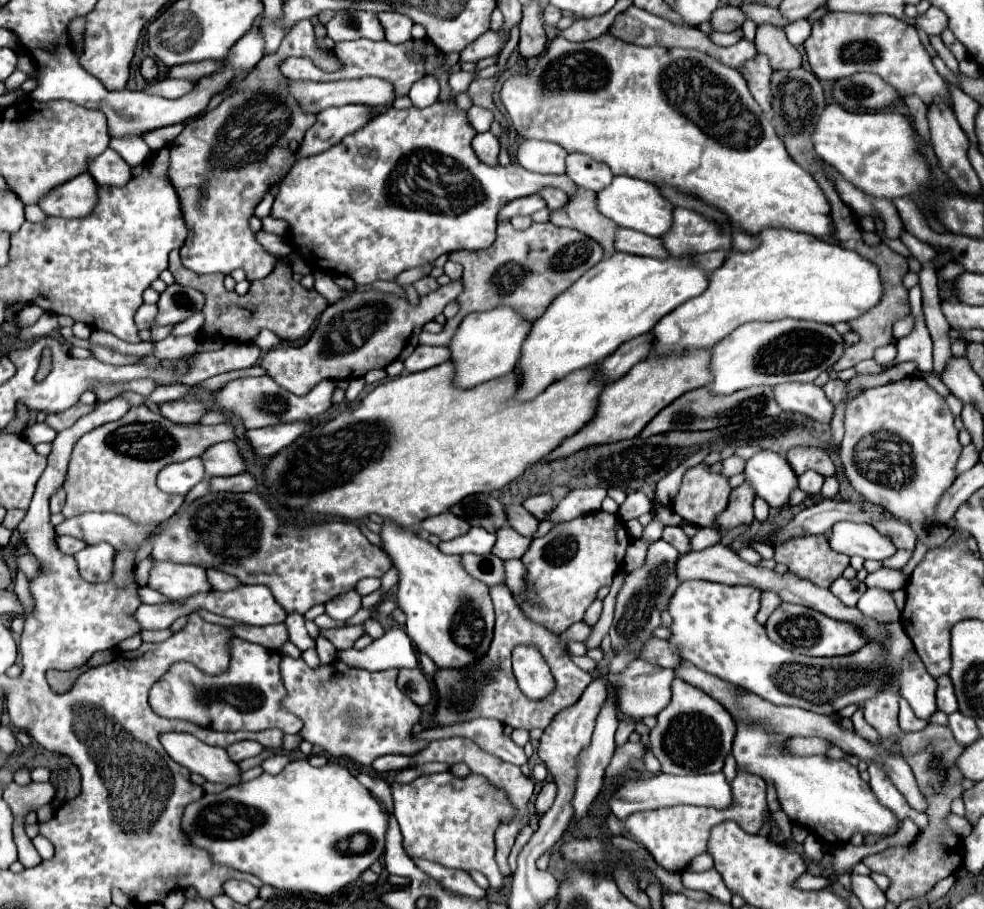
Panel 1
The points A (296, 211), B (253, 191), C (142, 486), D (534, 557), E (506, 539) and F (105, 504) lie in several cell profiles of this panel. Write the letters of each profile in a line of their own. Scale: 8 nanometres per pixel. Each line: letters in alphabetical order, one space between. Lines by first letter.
A
B
C F
D
E

